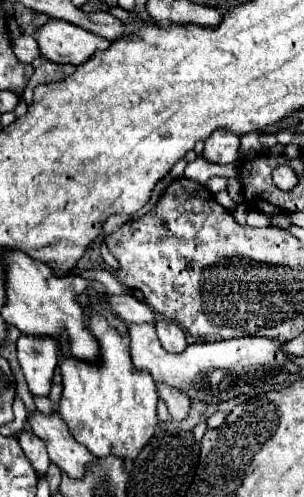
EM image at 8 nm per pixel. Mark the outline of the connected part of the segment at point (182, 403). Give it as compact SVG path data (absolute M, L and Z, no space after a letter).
M155 382L157 384L157 392L159 396L165 400L167 408L169 408L169 414L173 420L183 420L187 410L189 410L189 396L185 396L179 388L173 388L165 382Z

